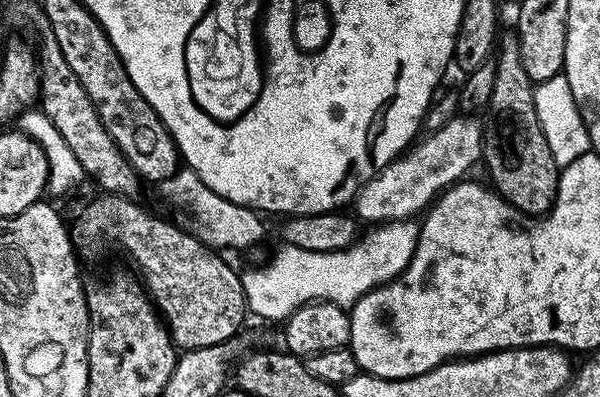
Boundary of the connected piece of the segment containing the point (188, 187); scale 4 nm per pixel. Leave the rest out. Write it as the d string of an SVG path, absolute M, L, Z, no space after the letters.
M186 165L181 166L176 174L158 184L160 195L176 207L189 207L196 223L200 226L199 238L216 249L228 247L252 247L260 239L260 219L253 208L243 207L241 203L231 203L222 198L210 185L206 185Z

